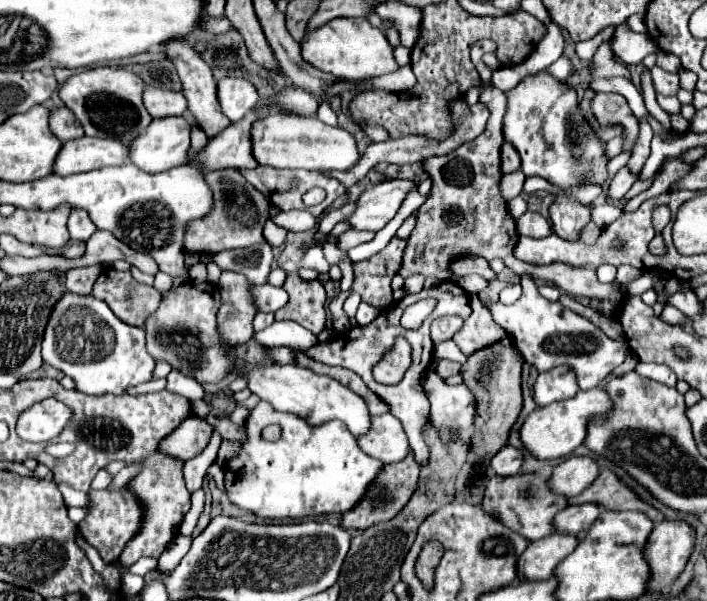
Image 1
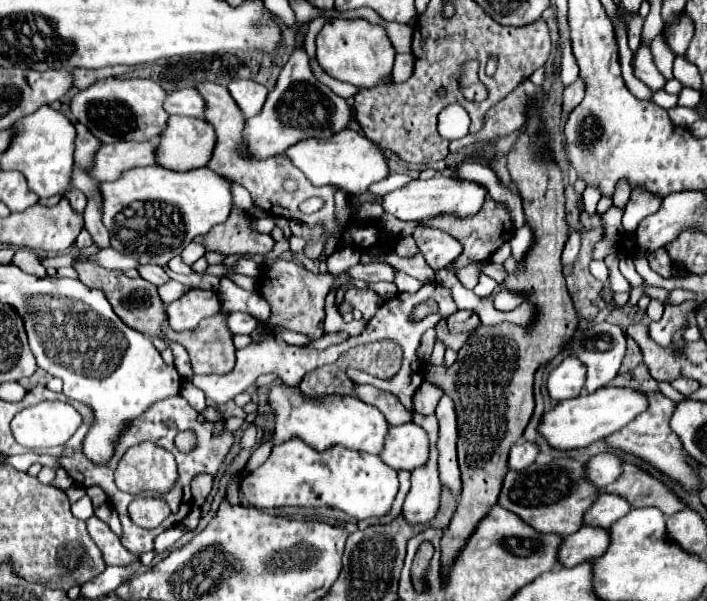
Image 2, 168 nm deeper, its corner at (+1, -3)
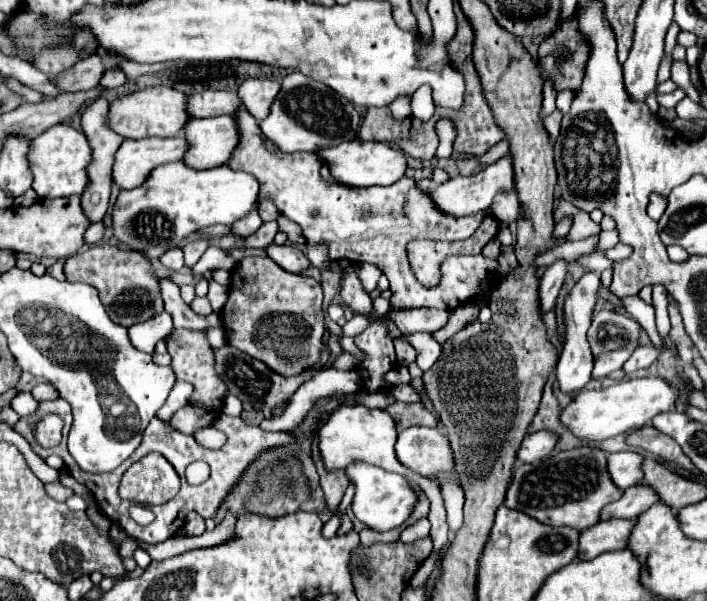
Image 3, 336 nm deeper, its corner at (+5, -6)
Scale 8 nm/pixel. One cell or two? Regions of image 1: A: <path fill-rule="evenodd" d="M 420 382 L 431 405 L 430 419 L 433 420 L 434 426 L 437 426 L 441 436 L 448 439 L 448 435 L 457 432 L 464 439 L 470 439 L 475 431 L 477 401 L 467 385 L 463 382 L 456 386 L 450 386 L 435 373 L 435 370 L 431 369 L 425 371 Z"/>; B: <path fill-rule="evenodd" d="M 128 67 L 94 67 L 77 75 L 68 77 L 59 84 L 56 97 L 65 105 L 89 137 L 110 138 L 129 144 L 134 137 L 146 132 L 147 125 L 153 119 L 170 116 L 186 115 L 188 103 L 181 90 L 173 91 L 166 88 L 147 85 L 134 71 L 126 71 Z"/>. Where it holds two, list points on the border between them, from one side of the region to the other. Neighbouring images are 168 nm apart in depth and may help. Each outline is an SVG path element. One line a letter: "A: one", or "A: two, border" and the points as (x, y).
A: one
B: two, border (145, 84), (142, 89), (141, 100), (145, 110), (153, 118)

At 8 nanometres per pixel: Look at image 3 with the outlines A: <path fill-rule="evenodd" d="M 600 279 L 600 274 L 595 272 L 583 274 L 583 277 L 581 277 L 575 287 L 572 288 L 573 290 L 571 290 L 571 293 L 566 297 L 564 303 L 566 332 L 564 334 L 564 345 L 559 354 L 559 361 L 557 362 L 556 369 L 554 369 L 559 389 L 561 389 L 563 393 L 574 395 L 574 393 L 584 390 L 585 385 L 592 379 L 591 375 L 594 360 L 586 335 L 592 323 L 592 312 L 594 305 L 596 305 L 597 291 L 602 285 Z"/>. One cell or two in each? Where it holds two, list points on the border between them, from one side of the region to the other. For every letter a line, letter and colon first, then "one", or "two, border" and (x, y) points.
A: one

